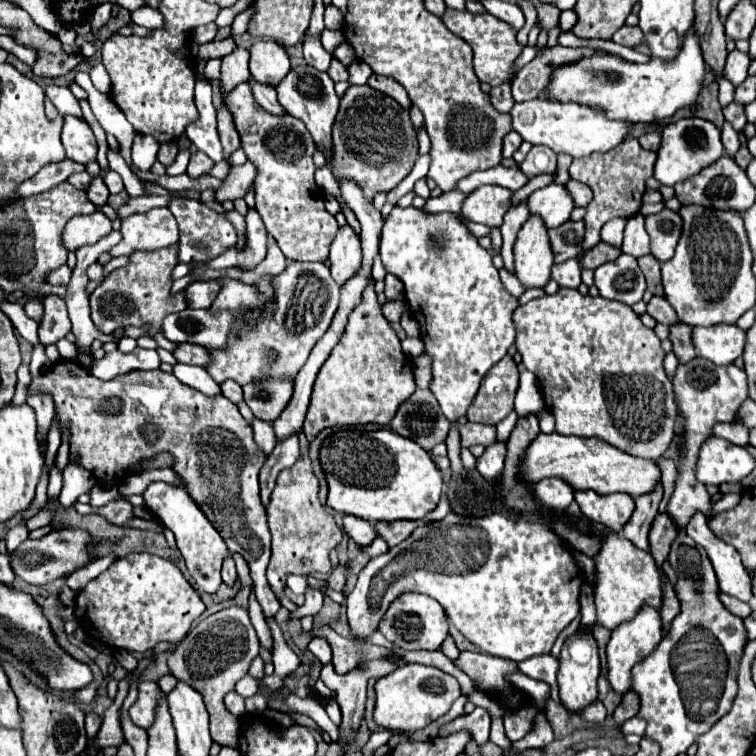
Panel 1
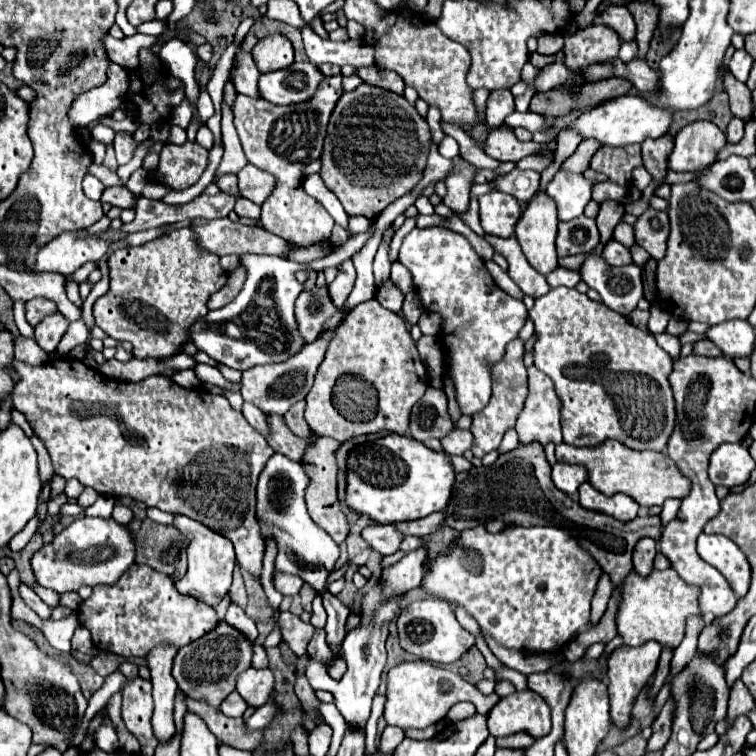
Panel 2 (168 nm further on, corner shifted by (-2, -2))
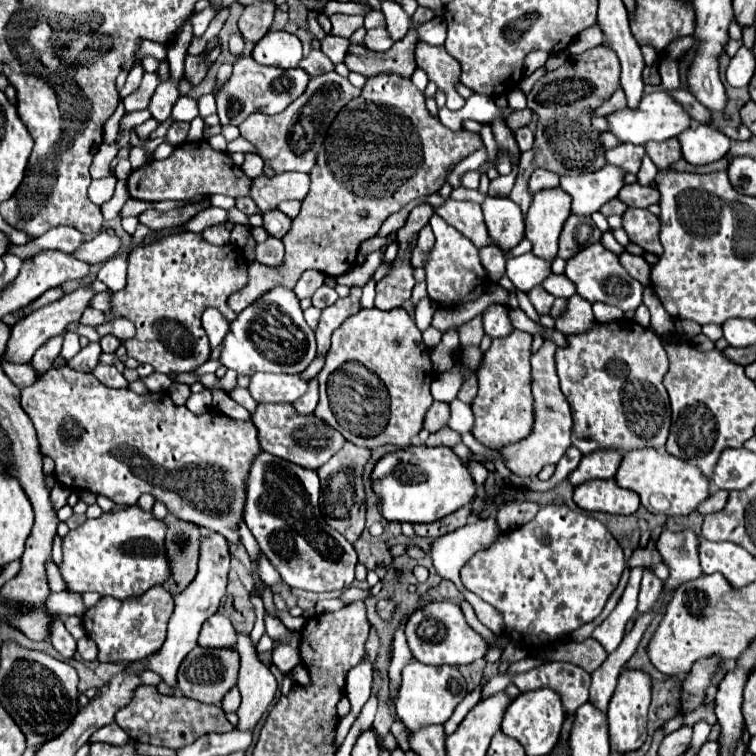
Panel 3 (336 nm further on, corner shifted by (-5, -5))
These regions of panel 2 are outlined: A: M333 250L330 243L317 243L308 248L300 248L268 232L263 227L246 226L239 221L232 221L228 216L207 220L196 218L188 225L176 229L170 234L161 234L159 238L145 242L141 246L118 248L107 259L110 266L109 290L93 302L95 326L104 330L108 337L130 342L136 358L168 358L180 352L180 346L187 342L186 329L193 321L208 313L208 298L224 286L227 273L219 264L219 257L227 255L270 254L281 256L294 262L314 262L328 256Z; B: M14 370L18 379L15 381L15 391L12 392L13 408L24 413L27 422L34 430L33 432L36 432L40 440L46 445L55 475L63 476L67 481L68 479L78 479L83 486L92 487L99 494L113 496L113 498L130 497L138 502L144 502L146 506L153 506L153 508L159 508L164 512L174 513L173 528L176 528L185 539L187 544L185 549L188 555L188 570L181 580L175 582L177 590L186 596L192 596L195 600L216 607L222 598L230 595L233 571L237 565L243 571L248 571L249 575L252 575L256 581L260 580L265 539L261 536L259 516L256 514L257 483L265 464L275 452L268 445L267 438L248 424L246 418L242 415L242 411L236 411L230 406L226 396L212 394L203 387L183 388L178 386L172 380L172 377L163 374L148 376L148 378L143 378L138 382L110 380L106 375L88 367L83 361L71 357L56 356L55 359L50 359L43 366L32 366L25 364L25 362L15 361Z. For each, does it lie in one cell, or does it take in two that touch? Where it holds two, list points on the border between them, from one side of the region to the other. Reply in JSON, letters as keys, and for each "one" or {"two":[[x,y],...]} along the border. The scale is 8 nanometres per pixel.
{"A":{"two":[[188,225],[188,229],[195,236],[196,244],[201,249],[219,256]]},"B":{"two":[[174,513],[178,512],[192,517],[223,535],[232,544],[234,559],[237,564]]}}

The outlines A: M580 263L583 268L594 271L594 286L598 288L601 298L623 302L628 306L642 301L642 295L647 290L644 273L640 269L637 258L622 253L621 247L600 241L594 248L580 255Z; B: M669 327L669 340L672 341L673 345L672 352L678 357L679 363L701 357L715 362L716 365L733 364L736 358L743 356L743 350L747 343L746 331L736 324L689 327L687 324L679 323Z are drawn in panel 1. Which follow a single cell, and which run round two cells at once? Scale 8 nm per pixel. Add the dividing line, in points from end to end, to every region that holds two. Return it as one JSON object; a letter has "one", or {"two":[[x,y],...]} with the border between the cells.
{"A":{"two":[[622,253],[612,261],[601,263],[593,270]]},"B":{"two":[[693,327],[691,329],[691,342],[697,356]]}}

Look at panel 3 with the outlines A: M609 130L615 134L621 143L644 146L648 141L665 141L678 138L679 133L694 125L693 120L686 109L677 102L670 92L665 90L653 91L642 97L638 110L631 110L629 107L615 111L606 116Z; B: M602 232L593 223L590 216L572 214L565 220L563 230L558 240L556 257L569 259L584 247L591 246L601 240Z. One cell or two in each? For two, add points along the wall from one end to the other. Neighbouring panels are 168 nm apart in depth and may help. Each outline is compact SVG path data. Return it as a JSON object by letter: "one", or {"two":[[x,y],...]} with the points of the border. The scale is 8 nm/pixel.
{"A":"one","B":"one"}

